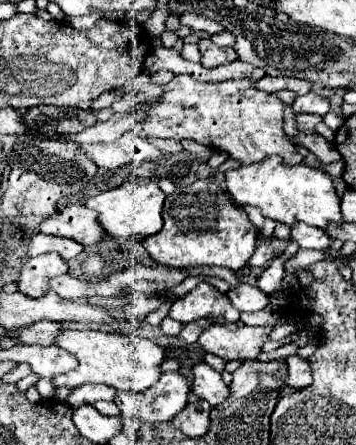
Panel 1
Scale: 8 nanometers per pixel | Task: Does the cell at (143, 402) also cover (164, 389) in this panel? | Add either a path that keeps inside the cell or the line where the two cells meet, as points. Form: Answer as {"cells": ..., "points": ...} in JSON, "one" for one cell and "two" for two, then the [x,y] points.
{"cells":"one","points":[[149,398]]}

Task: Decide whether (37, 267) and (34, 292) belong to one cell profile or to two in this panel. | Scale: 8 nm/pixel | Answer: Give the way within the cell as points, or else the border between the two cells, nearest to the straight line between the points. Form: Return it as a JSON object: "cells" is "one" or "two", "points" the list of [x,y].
{"cells":"one","points":[[40,279]]}

